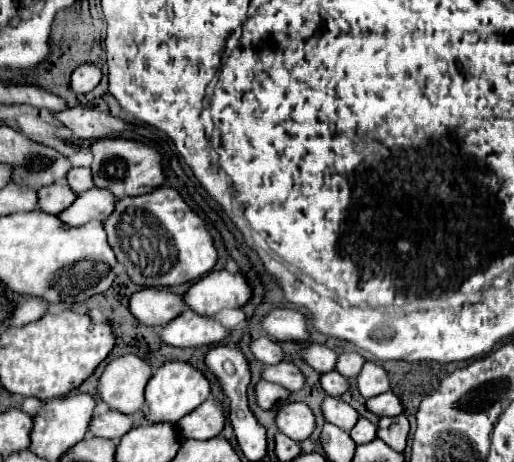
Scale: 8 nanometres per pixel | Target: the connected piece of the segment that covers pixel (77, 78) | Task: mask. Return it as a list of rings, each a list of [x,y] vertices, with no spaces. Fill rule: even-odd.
[[[82,64],[80,68],[76,68],[72,72],[72,80],[70,80],[70,88],[74,94],[86,94],[92,88],[96,88],[96,84],[100,82],[102,74],[96,66],[92,64]]]

